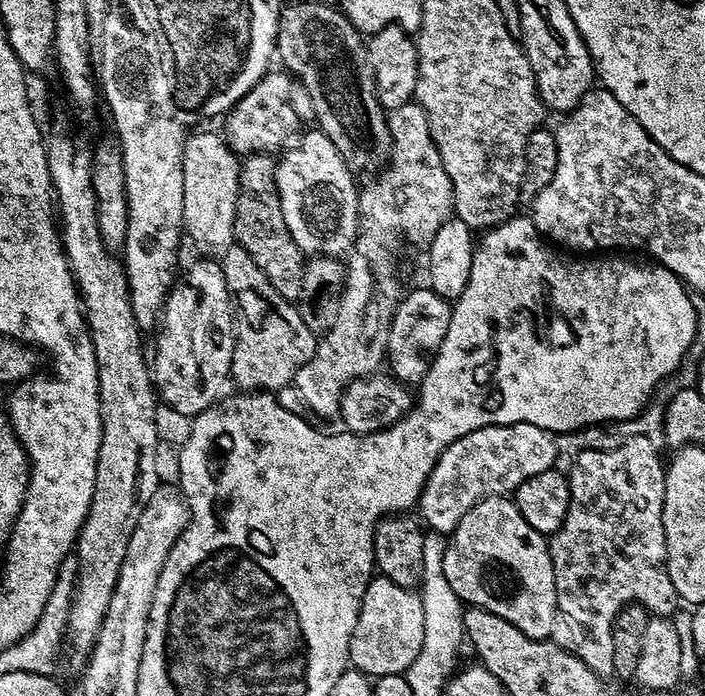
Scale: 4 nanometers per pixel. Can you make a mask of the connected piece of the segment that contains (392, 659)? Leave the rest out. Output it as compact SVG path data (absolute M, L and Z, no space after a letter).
M377 575L366 586L360 613L354 622L348 651L349 665L369 678L386 674L404 674L422 650L423 604L419 591L395 585Z

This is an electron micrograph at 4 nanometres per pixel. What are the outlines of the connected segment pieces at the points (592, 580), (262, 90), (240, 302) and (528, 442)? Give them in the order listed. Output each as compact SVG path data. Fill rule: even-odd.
M632 436L629 440L622 441L617 448L608 448L605 452L600 448L588 448L585 452L578 453L576 461L572 464L572 469L567 469L566 472L568 485L570 486L570 506L566 510L566 518L562 522L562 526L557 532L552 533L548 540L550 558L554 566L554 582L556 583L556 611L559 616L552 628L551 639L558 646L562 646L562 650L574 654L574 658L586 662L586 666L590 666L590 670L594 670L594 674L601 678L611 677L614 673L614 634L612 633L612 627L616 621L616 615L627 604L641 604L642 607L648 609L652 616L666 617L671 617L682 604L679 594L674 590L674 582L670 582L670 574L668 573L666 534L662 526L662 506L664 505L664 491L666 490L665 471L665 461L663 459L660 461L655 446L644 436Z
M279 71L266 72L225 115L224 138L229 148L238 156L252 155L254 152L279 153L293 139L292 134L300 127L300 121L290 103L290 86L293 81L285 71Z
M235 242L223 249L218 263L220 273L226 278L226 290L234 305L234 331L236 345L232 351L231 383L237 384L237 389L245 392L257 390L277 390L293 383L298 370L310 360L316 349L317 333L312 332L302 322L299 307L293 301L287 300L278 290L274 290L272 283L262 274L258 262L250 258L250 254Z
M495 424L489 428L479 428L474 430L470 434L466 434L462 438L458 438L450 447L444 451L438 458L438 462L434 466L434 470L430 474L430 478L426 482L424 487L424 493L420 495L420 503L418 505L418 513L420 512L419 519L427 526L431 531L441 532L443 534L450 534L458 526L458 522L462 522L462 514L466 514L466 510L470 510L477 504L478 501L486 499L488 496L508 496L515 493L516 487L522 482L526 482L526 478L534 478L534 474L542 474L546 469L553 467L557 462L556 460L556 444L554 441L553 433L546 431L544 428L538 426L530 426L529 424Z

